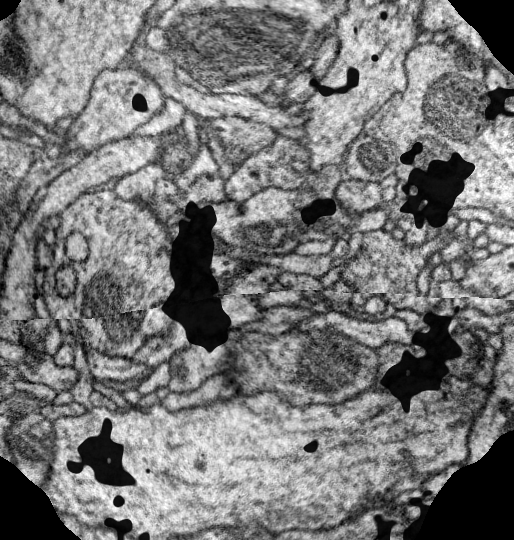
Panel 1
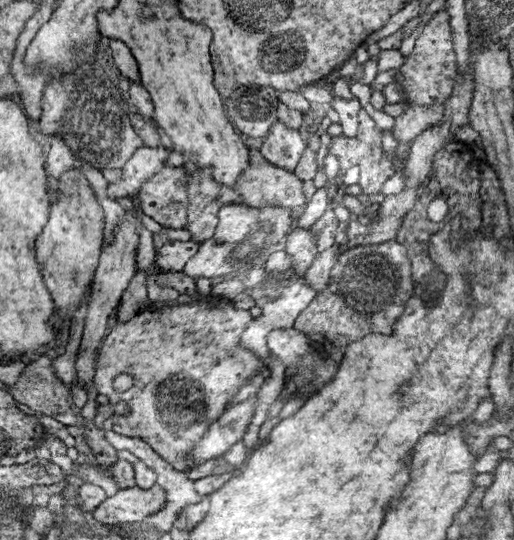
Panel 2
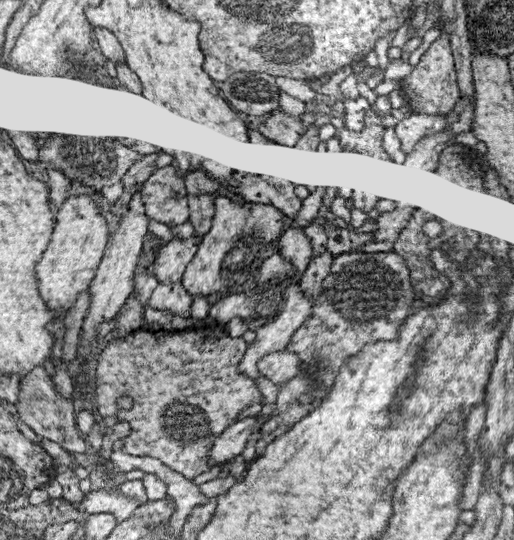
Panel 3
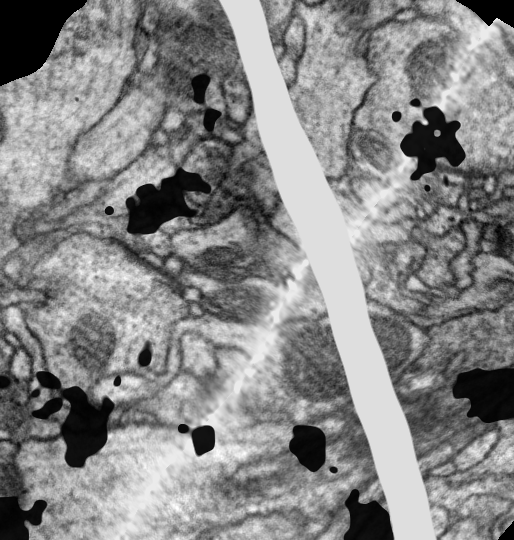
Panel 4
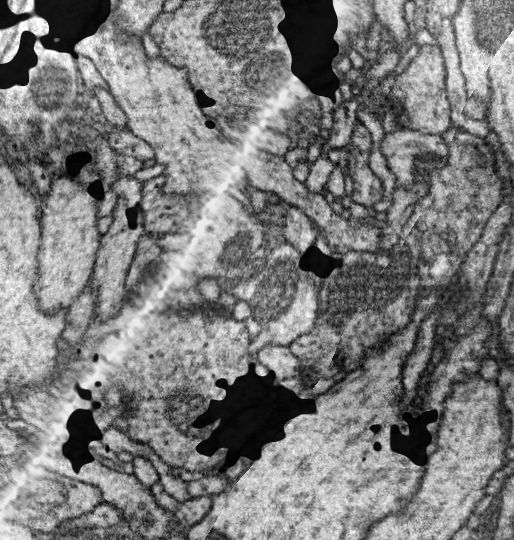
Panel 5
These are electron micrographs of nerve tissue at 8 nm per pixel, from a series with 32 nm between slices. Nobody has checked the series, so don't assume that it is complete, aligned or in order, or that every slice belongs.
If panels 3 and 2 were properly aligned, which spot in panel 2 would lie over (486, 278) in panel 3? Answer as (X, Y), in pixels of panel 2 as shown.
(483, 274)

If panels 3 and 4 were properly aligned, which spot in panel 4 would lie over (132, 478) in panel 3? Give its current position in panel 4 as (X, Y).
(10, 341)

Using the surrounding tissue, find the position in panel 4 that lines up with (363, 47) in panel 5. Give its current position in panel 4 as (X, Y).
(504, 179)

